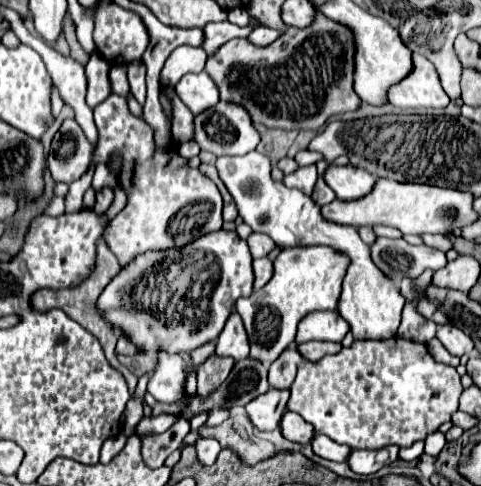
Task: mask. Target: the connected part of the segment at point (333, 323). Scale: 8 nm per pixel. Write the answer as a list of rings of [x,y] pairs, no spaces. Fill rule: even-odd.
[[[337,311],[309,313],[299,321],[295,341],[343,341],[347,331],[349,325]]]

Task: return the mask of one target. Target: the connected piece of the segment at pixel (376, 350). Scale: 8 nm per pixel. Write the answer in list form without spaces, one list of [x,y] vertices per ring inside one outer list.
[[[391,337],[385,341],[357,339],[351,347],[343,347],[335,355],[321,357],[315,363],[303,361],[291,385],[287,409],[309,421],[315,427],[315,433],[323,433],[353,449],[383,449],[387,445],[411,447],[415,441],[435,433],[439,425],[449,421],[457,411],[459,395],[463,391],[459,379],[459,373],[449,365],[437,363],[423,343],[411,343],[403,337]]]

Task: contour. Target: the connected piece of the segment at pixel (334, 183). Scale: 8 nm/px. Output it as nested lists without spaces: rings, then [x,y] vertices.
[[[329,165],[327,171],[323,173],[323,179],[335,191],[337,199],[343,199],[343,201],[351,201],[367,195],[377,181],[371,173],[351,165],[343,165],[343,167]]]

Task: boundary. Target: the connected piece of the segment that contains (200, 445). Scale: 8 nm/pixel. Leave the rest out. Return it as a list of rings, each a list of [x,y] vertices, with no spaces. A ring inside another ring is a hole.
[[[203,437],[197,439],[197,457],[199,457],[201,465],[213,465],[219,451],[221,451],[221,447],[215,439],[203,439]]]

